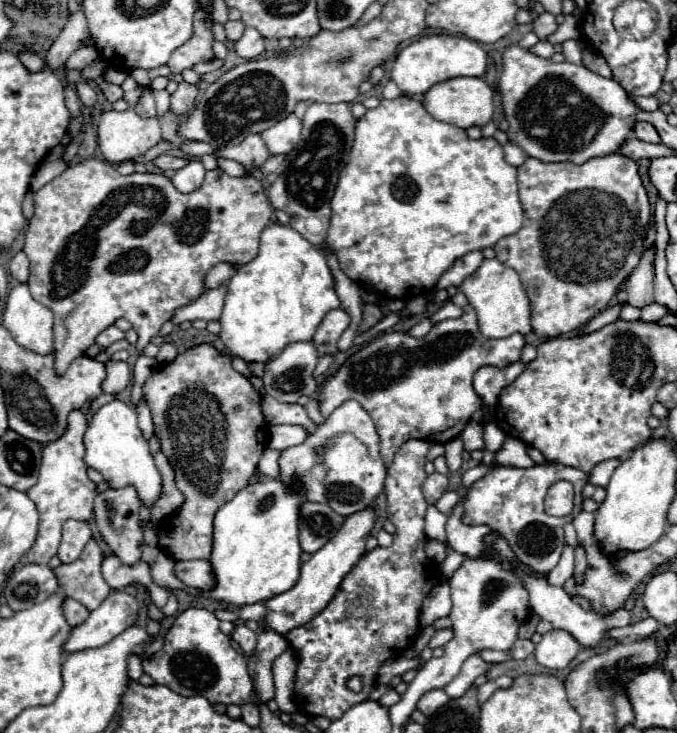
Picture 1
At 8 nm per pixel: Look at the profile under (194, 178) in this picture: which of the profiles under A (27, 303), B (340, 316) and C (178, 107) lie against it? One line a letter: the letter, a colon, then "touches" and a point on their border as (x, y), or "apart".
A: apart
B: apart
C: apart

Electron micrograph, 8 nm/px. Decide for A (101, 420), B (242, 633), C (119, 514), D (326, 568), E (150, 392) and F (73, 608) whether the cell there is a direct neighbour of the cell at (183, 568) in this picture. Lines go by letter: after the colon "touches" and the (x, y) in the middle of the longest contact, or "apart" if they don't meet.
A: apart
B: apart
C: apart
D: apart
E: touches (192, 558)
F: apart

